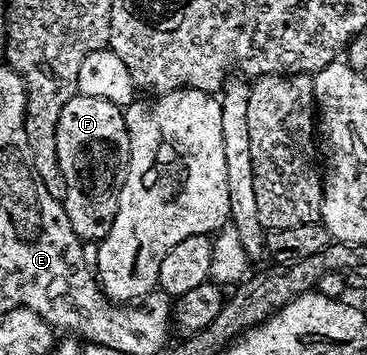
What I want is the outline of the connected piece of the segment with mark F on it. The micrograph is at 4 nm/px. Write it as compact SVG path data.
M79 93L65 107L61 107L61 119L57 119L57 159L61 175L65 175L67 194L61 198L63 209L69 215L73 231L84 242L98 243L109 231L117 215L117 203L121 187L125 183L127 168L131 162L131 140L124 110L105 99Z

